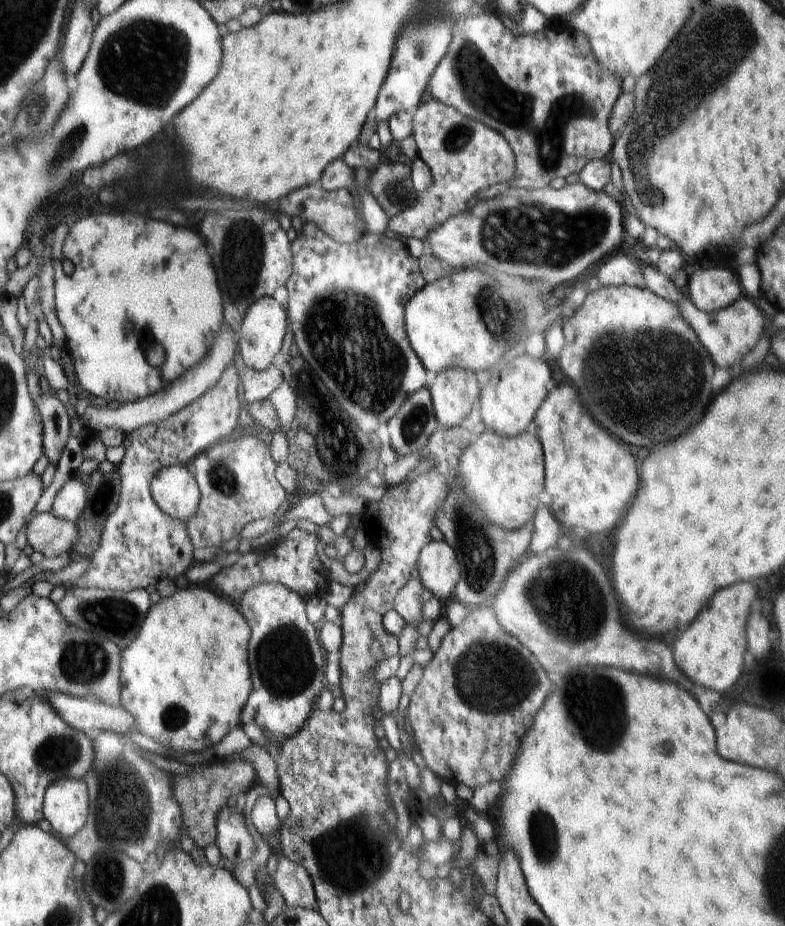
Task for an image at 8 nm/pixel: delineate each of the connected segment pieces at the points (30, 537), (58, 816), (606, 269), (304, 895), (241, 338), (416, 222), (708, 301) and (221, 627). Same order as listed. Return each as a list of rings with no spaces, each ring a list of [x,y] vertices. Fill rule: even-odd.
[[[52,513],[30,516],[27,521],[27,544],[34,551],[42,552],[46,558],[71,554],[74,544],[78,542],[76,523],[58,518]]]
[[[82,779],[58,780],[46,790],[43,816],[56,836],[74,837],[84,825],[90,812],[90,793]]]
[[[608,256],[604,259],[597,279],[602,287],[628,285],[647,288],[641,265],[625,256]]]
[[[283,857],[277,863],[273,884],[289,907],[317,910],[314,885],[304,866]]]
[[[272,296],[261,298],[249,306],[245,318],[240,324],[238,332],[236,332],[240,365],[246,365],[257,371],[266,370],[272,365],[274,356],[280,352],[288,324],[284,308]]]
[[[425,97],[412,112],[412,124],[416,156],[428,165],[431,185],[417,193],[414,206],[389,217],[388,227],[398,235],[413,236],[428,243],[431,232],[446,219],[467,210],[468,200],[478,190],[500,182],[510,183],[516,163],[510,145],[499,132],[430,97]]]
[[[706,267],[689,277],[685,292],[696,308],[714,313],[738,300],[742,290],[736,273],[726,267]]]
[[[179,588],[172,596],[158,600],[156,604],[151,604],[148,614],[134,637],[134,640],[121,650],[121,702],[126,712],[132,714],[136,719],[138,732],[156,742],[166,744],[177,752],[200,752],[214,744],[218,744],[228,732],[234,730],[241,722],[241,712],[246,704],[248,695],[252,692],[252,681],[250,678],[250,667],[248,664],[248,645],[250,640],[250,626],[242,618],[236,604],[219,595],[219,592],[206,590],[206,588]],[[208,648],[214,650],[212,656],[208,656]]]

